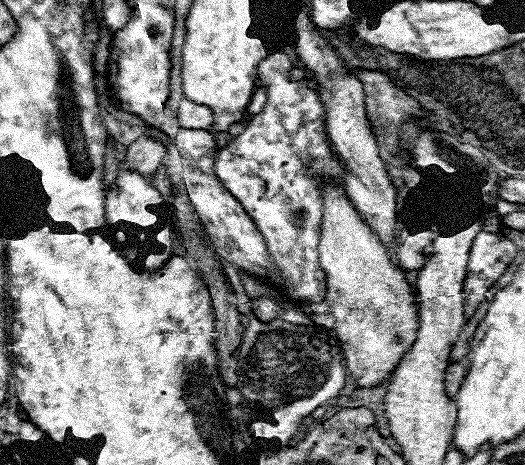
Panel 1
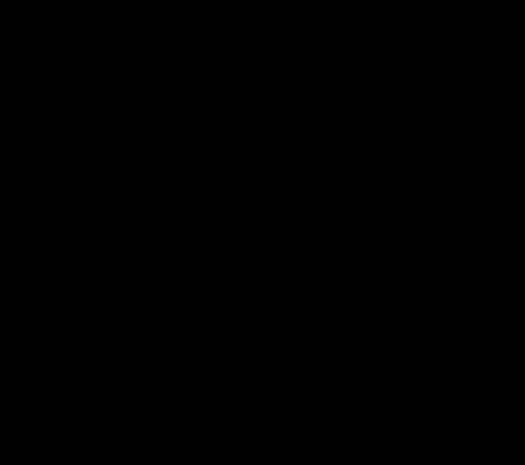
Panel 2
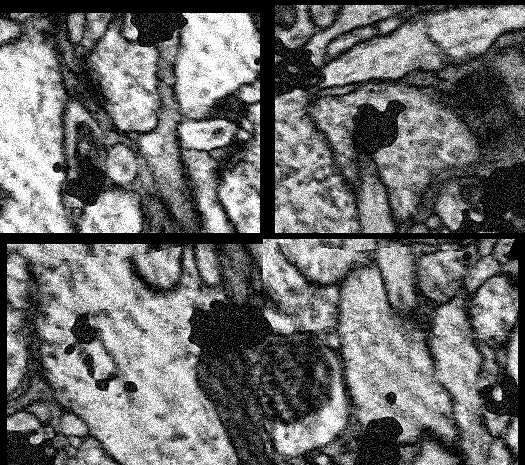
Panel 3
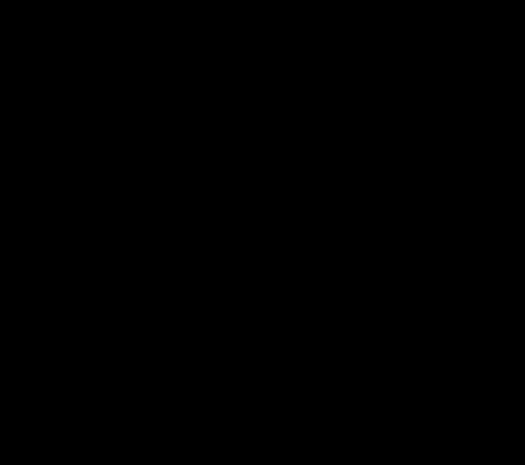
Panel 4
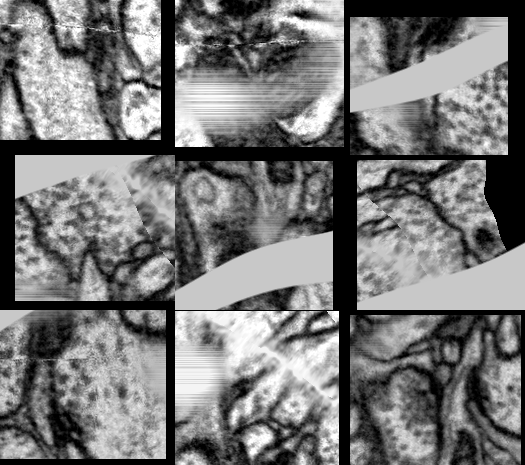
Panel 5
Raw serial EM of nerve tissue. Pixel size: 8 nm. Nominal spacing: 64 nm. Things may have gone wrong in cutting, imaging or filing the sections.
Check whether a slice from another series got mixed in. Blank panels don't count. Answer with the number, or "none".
none

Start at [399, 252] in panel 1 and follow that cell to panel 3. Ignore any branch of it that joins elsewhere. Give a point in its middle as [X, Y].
[439, 275]

